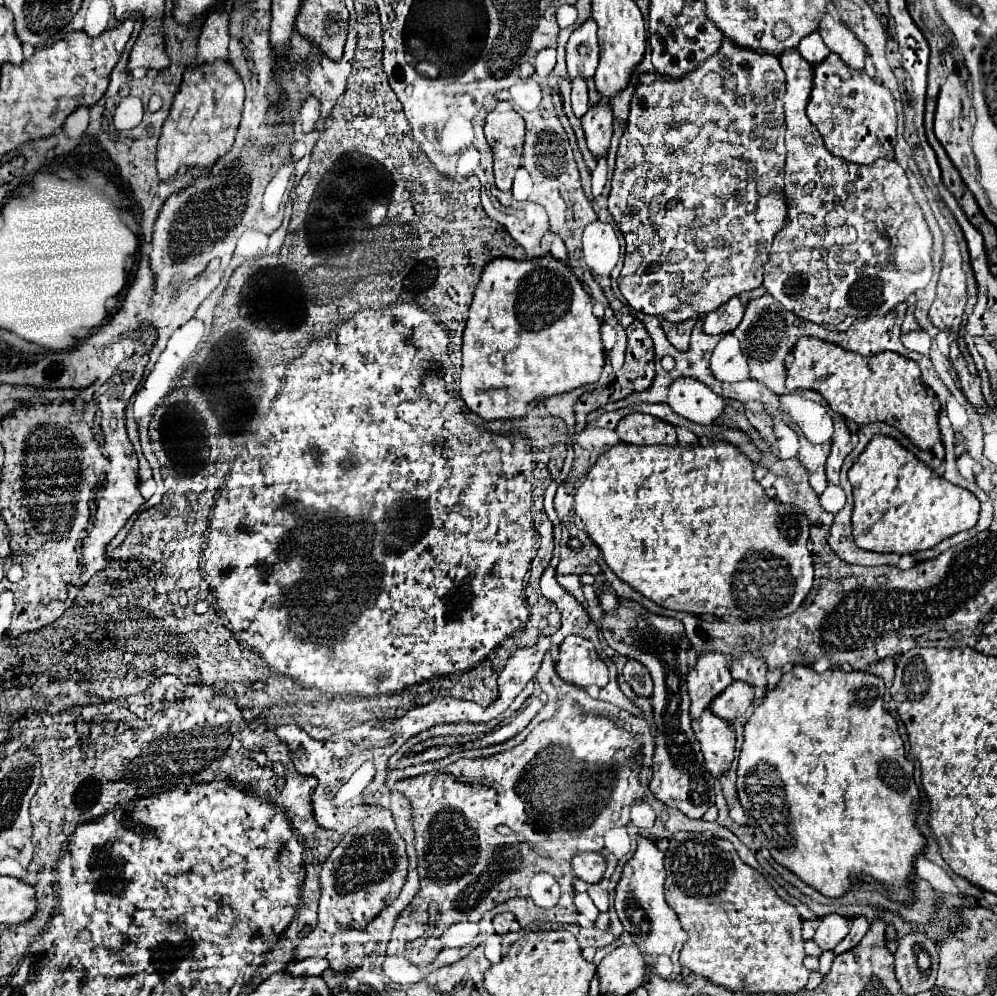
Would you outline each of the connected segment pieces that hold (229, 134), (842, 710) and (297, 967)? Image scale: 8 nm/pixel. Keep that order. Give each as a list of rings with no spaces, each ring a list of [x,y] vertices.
[[[228,61],[188,67],[158,143],[158,177],[174,179],[180,169],[210,169],[234,143],[244,103],[244,85]]]
[[[800,665],[792,667],[792,671],[782,673],[778,685],[774,689],[766,689],[762,701],[754,705],[752,715],[748,717],[744,725],[744,745],[740,751],[738,761],[738,799],[746,811],[746,823],[754,829],[754,835],[760,839],[760,843],[770,851],[770,855],[784,867],[788,867],[792,873],[796,873],[804,883],[814,887],[826,897],[840,897],[848,891],[852,881],[882,881],[892,889],[892,897],[896,901],[906,901],[910,895],[910,873],[912,861],[916,855],[922,853],[926,841],[918,833],[914,825],[914,813],[920,803],[920,791],[914,783],[914,765],[906,759],[904,743],[898,733],[898,723],[894,717],[884,709],[884,681],[882,677],[868,673],[868,671],[842,671],[842,669],[828,669],[826,673],[818,673],[812,669],[812,665]]]
[[[322,957],[298,959],[290,965],[292,975],[320,975],[324,969],[328,969],[328,961],[322,959]]]

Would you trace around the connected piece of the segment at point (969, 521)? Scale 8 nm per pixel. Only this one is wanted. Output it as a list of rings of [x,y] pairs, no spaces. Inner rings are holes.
[[[876,435],[866,449],[860,453],[858,461],[848,471],[848,479],[854,487],[854,513],[852,513],[852,537],[858,547],[866,551],[880,553],[918,553],[938,545],[942,539],[966,531],[976,525],[980,513],[980,501],[974,493],[958,487],[944,477],[936,477],[934,471],[920,461],[912,451],[902,447],[896,439],[886,435]]]

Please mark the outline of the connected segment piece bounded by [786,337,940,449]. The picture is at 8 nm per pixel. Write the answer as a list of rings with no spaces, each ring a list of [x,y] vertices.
[[[814,337],[798,339],[792,355],[794,363],[786,375],[788,391],[814,389],[842,417],[852,419],[858,425],[886,421],[910,437],[910,441],[920,449],[932,449],[934,441],[940,437],[934,397],[926,393],[920,379],[920,367],[912,359],[906,359],[894,351],[864,357],[846,351],[836,343],[826,343]]]

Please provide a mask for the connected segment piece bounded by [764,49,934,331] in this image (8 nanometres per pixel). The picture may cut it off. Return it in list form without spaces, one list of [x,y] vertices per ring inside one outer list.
[[[798,49],[794,51],[784,51],[780,55],[780,63],[782,63],[782,69],[786,73],[786,95],[784,95],[784,115],[786,115],[786,124],[784,117],[784,125],[788,127],[786,131],[786,149],[788,149],[788,157],[786,157],[786,167],[784,167],[784,179],[786,179],[786,185],[784,185],[784,199],[786,199],[786,207],[788,207],[788,217],[786,217],[786,223],[784,223],[784,229],[780,233],[776,233],[774,237],[774,243],[772,243],[772,249],[770,249],[770,255],[768,255],[768,261],[764,265],[764,287],[766,291],[776,299],[780,301],[788,311],[796,313],[798,317],[802,319],[808,319],[808,321],[814,321],[818,325],[826,325],[828,329],[834,329],[834,331],[846,331],[846,327],[850,327],[854,321],[860,321],[860,319],[868,319],[868,317],[874,317],[874,315],[884,315],[888,313],[890,309],[894,309],[898,303],[906,301],[908,295],[912,295],[914,291],[918,289],[924,289],[930,279],[932,279],[932,245],[934,245],[934,239],[932,239],[932,233],[928,229],[928,223],[924,219],[924,213],[922,209],[918,207],[918,203],[914,201],[912,193],[910,193],[910,187],[908,187],[908,179],[906,179],[906,173],[904,169],[894,161],[894,159],[878,159],[876,163],[872,165],[856,165],[856,163],[850,163],[850,161],[844,161],[840,157],[834,157],[826,147],[824,147],[824,141],[818,133],[818,129],[810,123],[810,119],[806,117],[806,103],[808,103],[808,97],[810,97],[810,89],[812,89],[812,71],[810,71],[810,63],[806,63],[806,59],[802,59],[802,55],[798,55]]]

